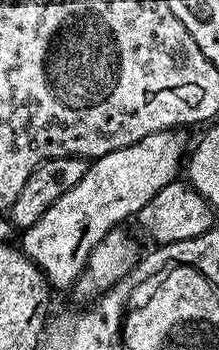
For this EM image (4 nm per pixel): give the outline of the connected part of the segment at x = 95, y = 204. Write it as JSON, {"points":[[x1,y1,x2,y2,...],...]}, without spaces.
{"points":[[160,130,151,136,143,136,143,140,127,148,119,148,115,152,107,152,107,156,92,159,83,180,79,180,79,184,75,184,71,192,63,192,63,196,59,196,59,200,55,200,55,204,51,204,51,208,47,208,47,212,43,212,39,220,35,220,35,224,31,224,31,228,23,231,20,235,19,249,45,273,45,279,48,280,50,287,72,287,83,272,99,240,103,240,107,232,125,224,128,218,130,221,141,211,143,204,147,204,147,200,151,200,151,196,159,192,159,188,163,188,178,177,177,169,180,166,182,169,183,159,187,154,187,142,185,146,185,138,181,134,184,133,177,130]]}

